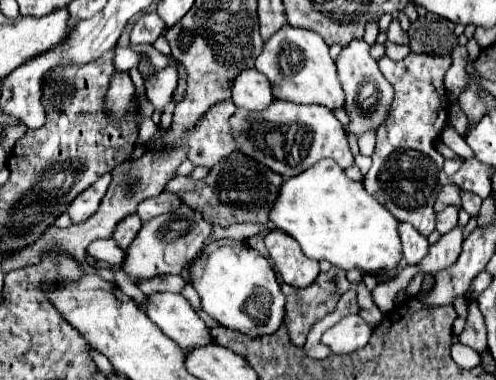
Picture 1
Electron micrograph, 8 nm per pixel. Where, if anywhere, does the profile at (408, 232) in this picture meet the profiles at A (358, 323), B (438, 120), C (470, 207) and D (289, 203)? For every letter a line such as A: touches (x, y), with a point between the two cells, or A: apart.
A: apart
B: touches (414, 227)
C: apart
D: touches (400, 240)

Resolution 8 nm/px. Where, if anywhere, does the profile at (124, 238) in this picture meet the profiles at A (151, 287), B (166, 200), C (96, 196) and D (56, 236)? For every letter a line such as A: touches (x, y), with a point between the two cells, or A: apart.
A: apart
B: touches (140, 217)
C: apart
D: touches (121, 221)

